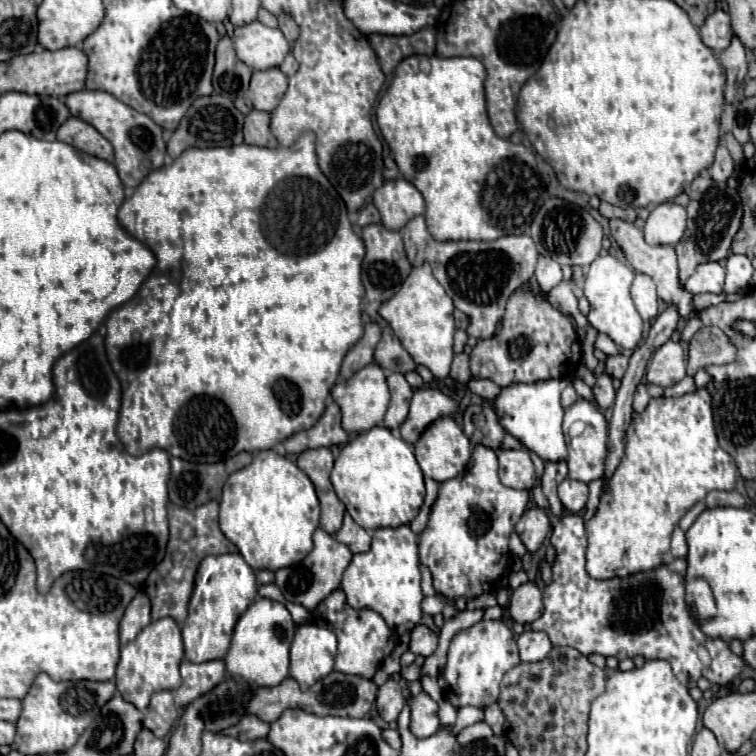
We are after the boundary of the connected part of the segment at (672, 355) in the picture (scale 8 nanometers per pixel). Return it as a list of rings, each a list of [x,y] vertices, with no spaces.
[[[668,341],[660,349],[656,349],[646,379],[648,383],[656,383],[660,387],[670,387],[686,376],[686,353],[680,342]]]

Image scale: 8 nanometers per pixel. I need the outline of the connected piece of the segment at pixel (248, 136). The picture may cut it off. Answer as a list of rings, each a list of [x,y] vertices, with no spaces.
[[[252,109],[244,121],[244,143],[260,147],[278,147],[276,137],[270,131],[270,115],[266,111]]]

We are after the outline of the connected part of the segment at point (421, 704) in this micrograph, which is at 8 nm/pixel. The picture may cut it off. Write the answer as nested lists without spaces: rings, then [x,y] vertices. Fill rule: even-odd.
[[[424,691],[418,693],[414,697],[414,703],[412,703],[412,717],[410,717],[410,731],[424,739],[424,737],[430,737],[438,731],[440,727],[440,721],[438,721],[438,705],[436,701],[430,699],[430,695],[426,695]]]

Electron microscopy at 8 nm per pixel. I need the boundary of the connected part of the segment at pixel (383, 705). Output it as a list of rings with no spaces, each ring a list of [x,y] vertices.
[[[388,679],[380,689],[378,689],[378,697],[376,697],[376,707],[380,717],[386,723],[392,723],[398,719],[402,707],[404,707],[404,693],[398,681]]]

